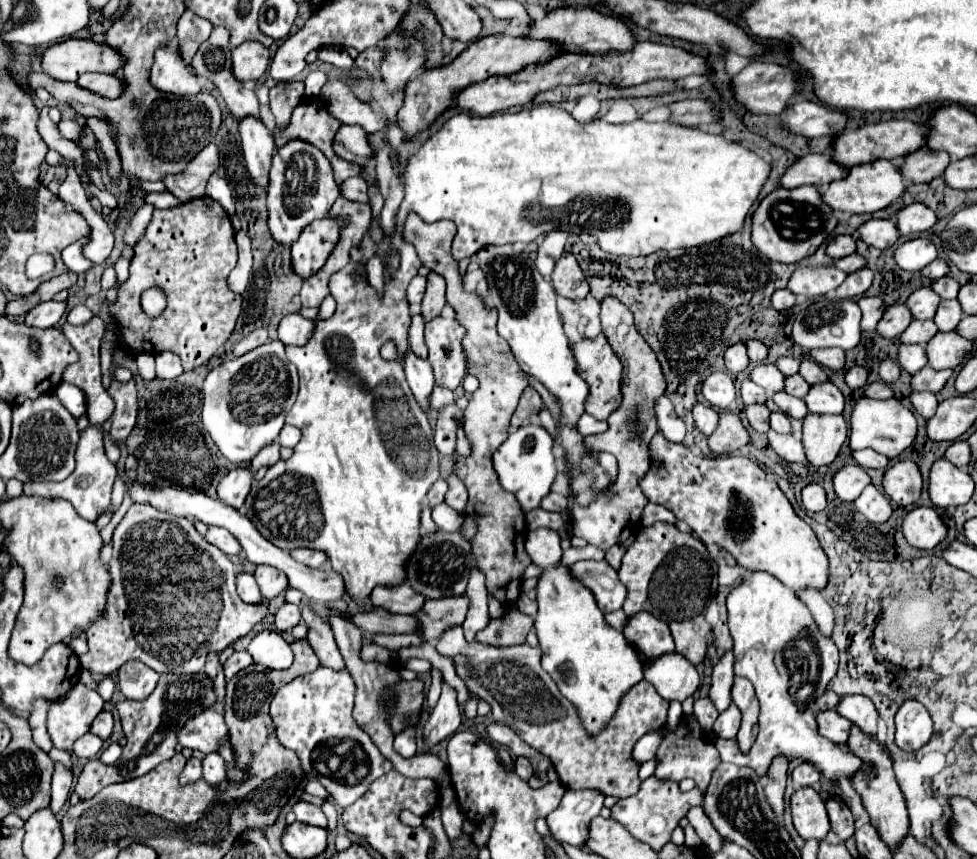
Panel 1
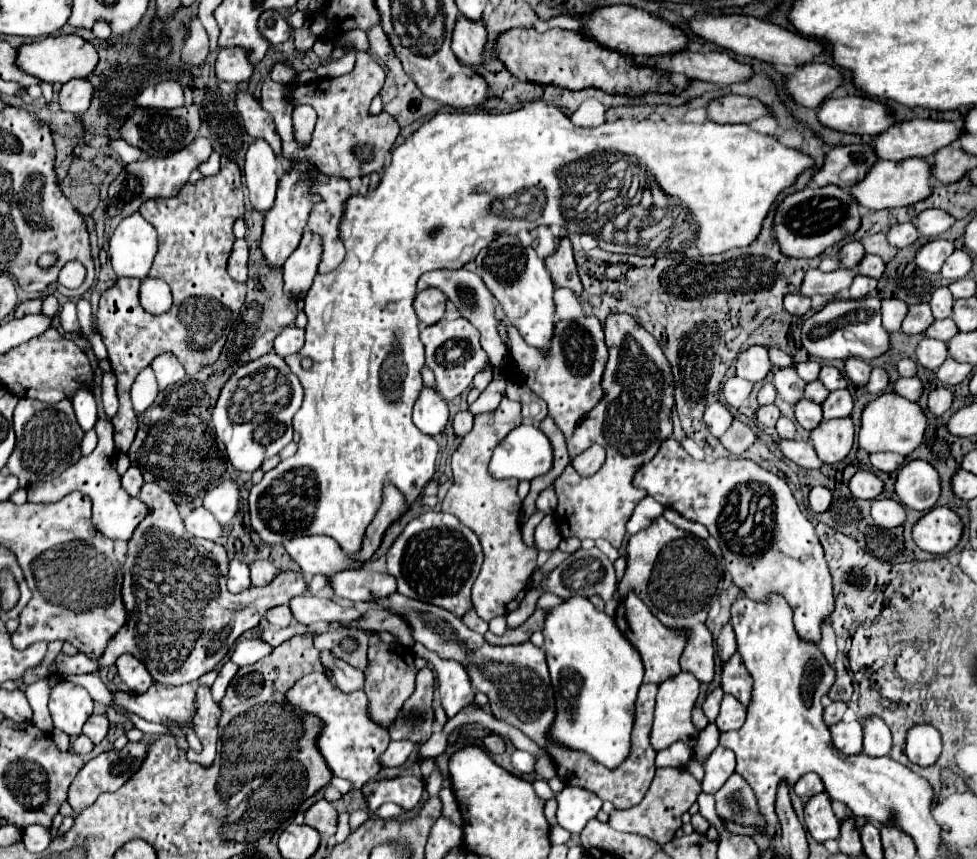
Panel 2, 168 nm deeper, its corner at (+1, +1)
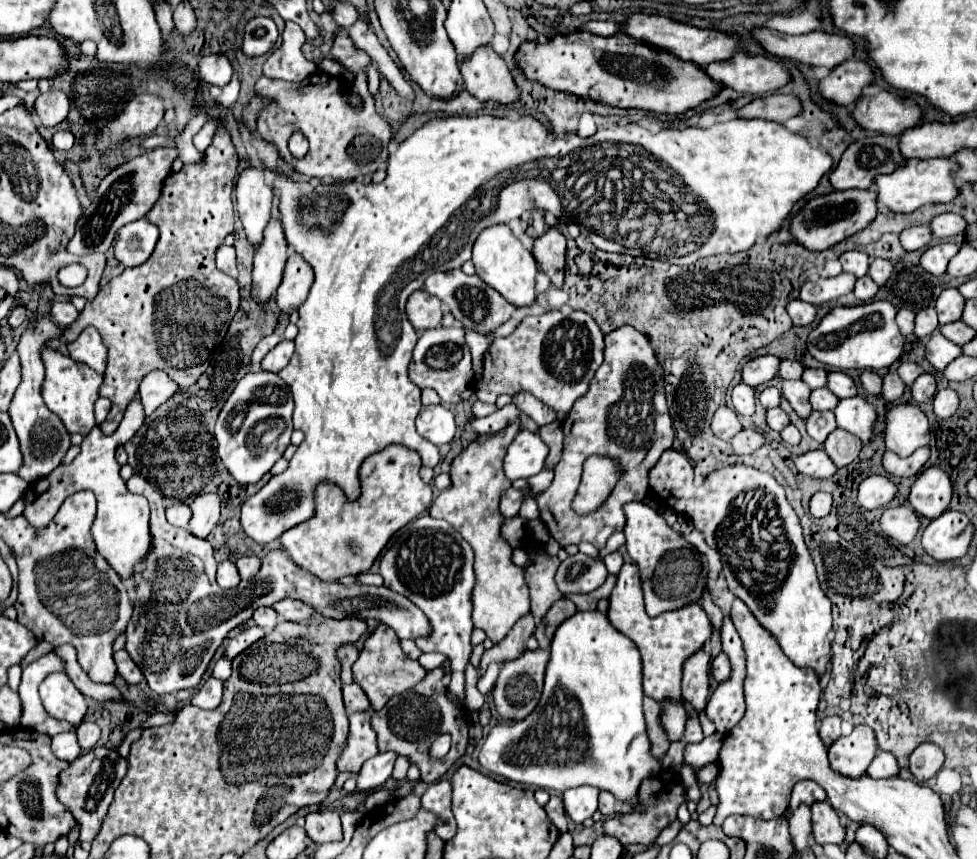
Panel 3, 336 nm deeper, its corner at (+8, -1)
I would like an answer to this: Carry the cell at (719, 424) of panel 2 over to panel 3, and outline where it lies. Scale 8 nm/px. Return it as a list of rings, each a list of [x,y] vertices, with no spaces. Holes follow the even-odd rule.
[[[722,406],[720,410],[716,410],[714,418],[712,418],[712,432],[722,438],[722,440],[732,440],[744,426],[740,424],[736,412],[732,408]]]

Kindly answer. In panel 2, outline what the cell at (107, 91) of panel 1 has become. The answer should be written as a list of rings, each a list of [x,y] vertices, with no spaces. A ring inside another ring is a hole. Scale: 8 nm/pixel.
[[[73,78],[67,84],[63,84],[59,102],[65,112],[81,114],[91,106],[93,98],[93,84],[87,78]]]

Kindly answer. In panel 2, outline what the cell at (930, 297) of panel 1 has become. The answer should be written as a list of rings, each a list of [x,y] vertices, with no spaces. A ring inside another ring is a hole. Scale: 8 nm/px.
[[[937,288],[931,294],[929,306],[931,306],[933,318],[949,318],[951,316],[951,308],[953,308],[953,296],[951,296],[949,288]]]

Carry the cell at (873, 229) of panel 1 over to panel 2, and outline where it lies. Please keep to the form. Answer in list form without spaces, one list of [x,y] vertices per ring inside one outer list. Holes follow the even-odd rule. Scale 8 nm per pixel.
[[[903,222],[903,224],[893,224],[887,230],[887,242],[895,248],[905,248],[909,244],[913,244],[919,238],[919,234],[915,232],[911,222]]]

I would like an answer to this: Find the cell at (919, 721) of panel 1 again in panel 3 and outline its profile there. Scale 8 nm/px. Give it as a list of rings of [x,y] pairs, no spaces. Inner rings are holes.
[[[930,742],[920,744],[910,756],[910,772],[918,782],[926,782],[932,776],[936,776],[942,764],[944,764],[944,752]]]

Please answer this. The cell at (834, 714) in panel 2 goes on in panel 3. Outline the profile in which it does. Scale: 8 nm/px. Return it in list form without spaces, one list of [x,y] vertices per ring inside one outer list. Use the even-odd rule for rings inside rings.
[[[828,716],[818,722],[818,732],[820,732],[824,746],[832,746],[836,738],[840,738],[840,722],[842,720],[838,716]]]

